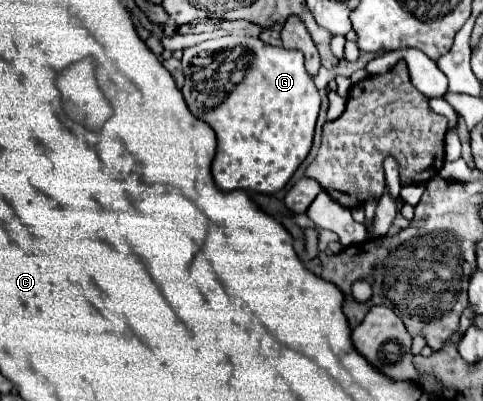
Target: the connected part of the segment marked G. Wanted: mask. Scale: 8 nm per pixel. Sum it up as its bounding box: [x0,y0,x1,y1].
[181,36,321,192]

